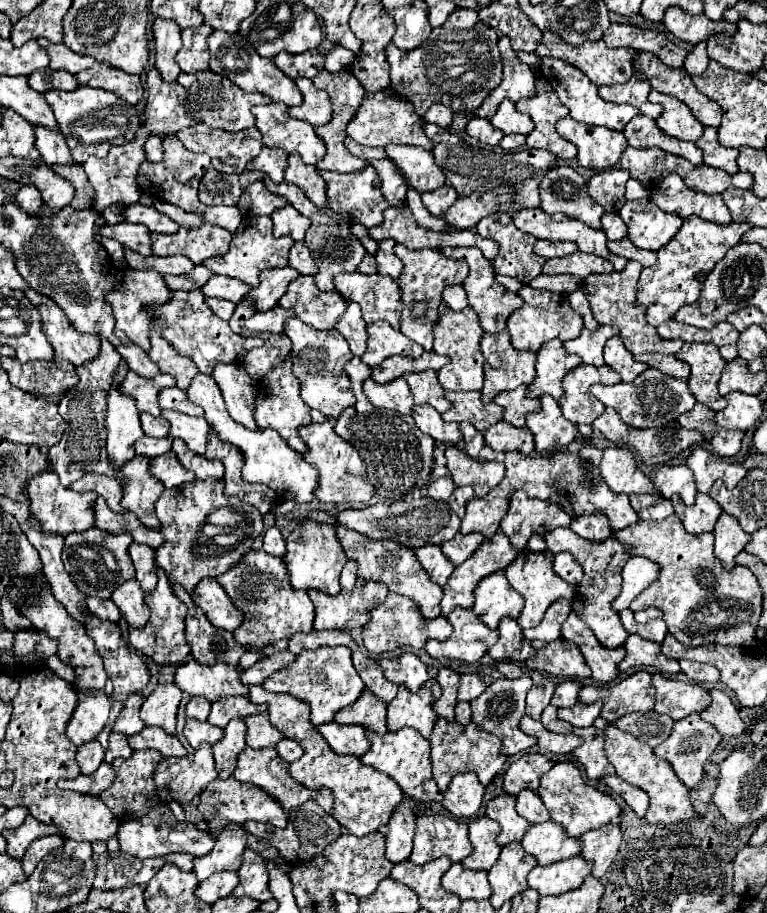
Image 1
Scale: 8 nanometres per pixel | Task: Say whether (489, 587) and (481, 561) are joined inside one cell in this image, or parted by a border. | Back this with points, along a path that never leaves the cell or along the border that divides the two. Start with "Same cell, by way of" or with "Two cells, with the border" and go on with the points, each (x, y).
Two cells, with the border (471, 609), (474, 605), (474, 592), (478, 584), (484, 578), (505, 569)

